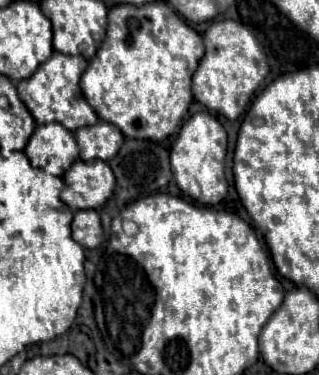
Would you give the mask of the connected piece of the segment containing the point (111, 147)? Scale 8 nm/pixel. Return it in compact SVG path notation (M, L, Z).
M107 122L79 128L75 132L75 138L79 146L79 158L83 158L83 162L91 162L91 160L109 162L123 146L121 130Z

